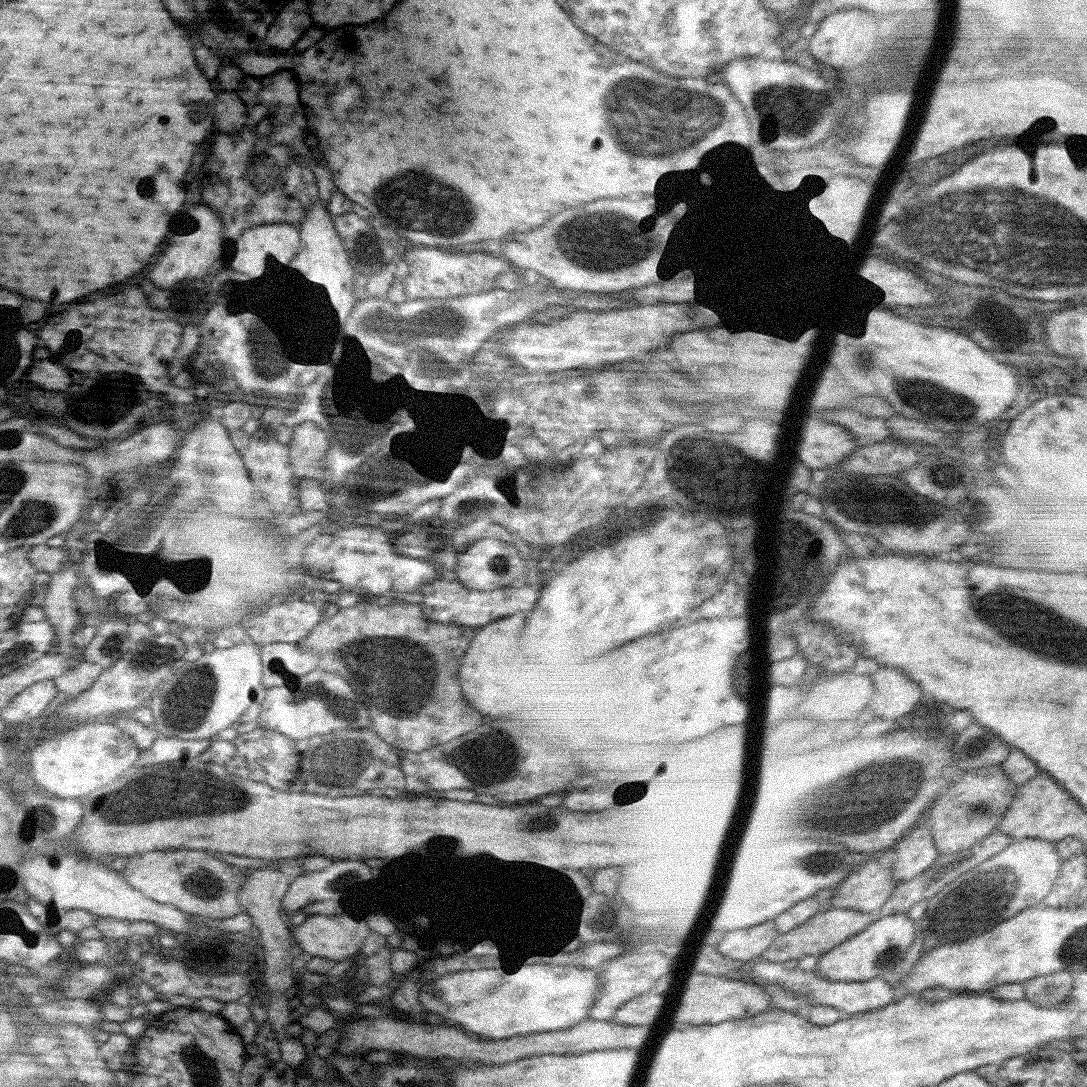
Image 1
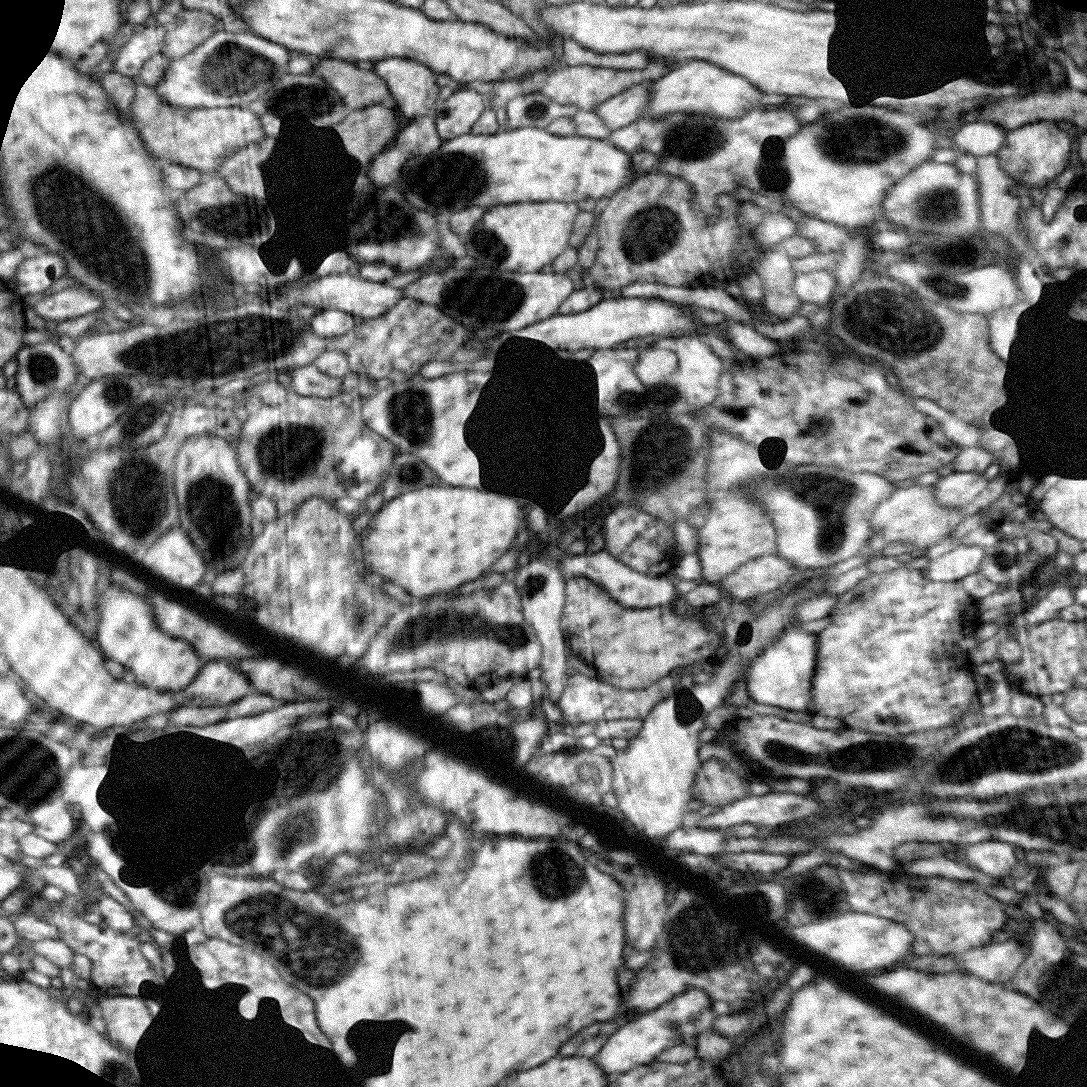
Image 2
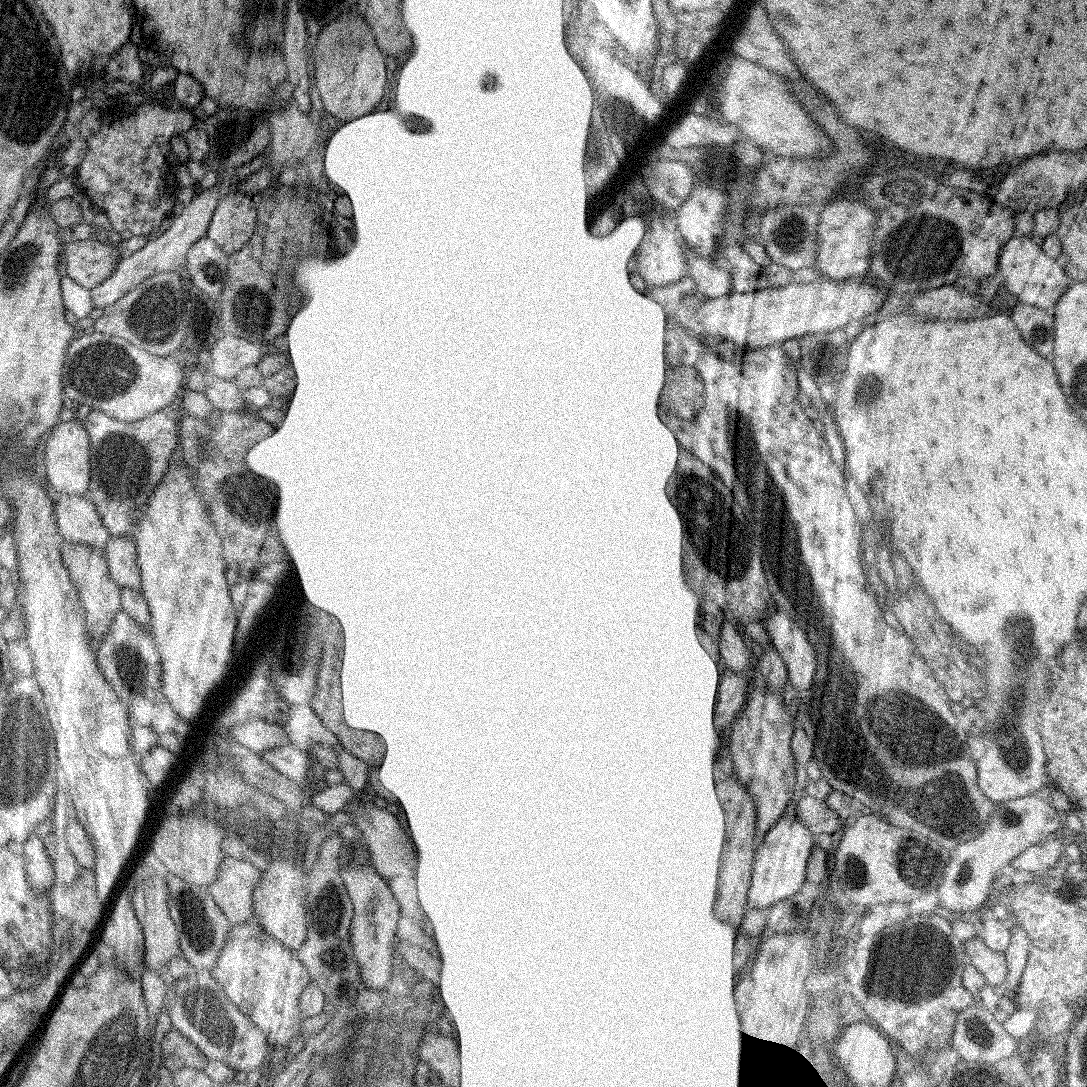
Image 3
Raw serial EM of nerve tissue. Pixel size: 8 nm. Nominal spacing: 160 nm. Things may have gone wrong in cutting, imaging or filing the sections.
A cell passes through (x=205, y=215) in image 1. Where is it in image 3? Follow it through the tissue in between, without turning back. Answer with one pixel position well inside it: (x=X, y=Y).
(x=754, y=100)

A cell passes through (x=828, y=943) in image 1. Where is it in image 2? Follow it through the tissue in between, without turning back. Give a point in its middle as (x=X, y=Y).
(x=357, y=88)

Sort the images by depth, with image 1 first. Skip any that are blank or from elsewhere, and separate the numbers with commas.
1, 2, 3

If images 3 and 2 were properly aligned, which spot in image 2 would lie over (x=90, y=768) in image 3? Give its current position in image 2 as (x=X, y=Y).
(x=482, y=48)

